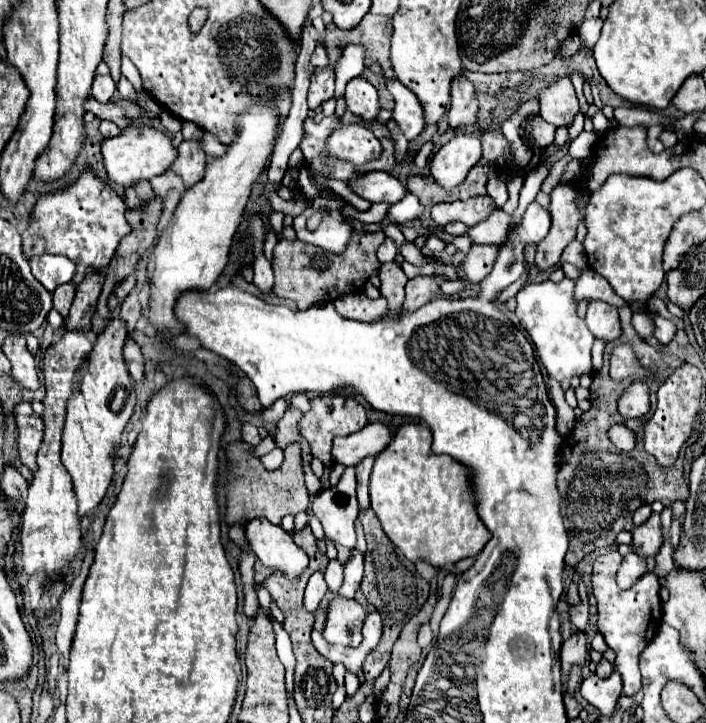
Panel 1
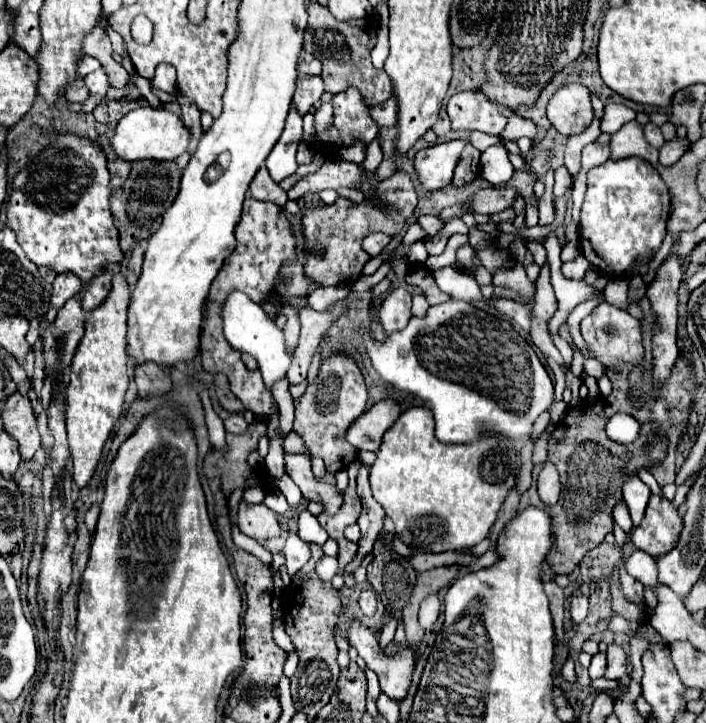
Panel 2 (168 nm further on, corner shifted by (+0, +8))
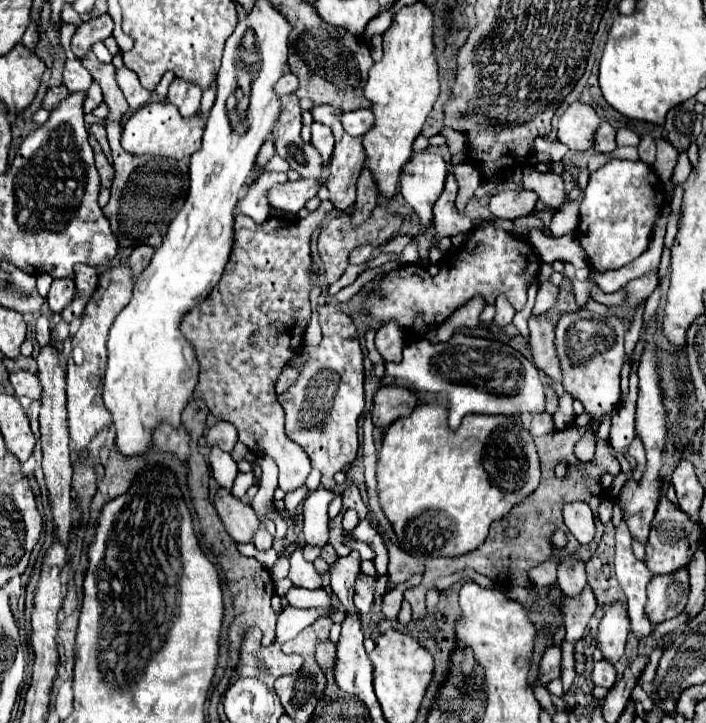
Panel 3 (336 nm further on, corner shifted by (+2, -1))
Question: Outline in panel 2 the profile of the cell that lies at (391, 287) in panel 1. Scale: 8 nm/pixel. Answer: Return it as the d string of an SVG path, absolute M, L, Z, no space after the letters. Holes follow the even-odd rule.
M405 288L391 290L379 310L385 332L403 330L411 318L411 292Z

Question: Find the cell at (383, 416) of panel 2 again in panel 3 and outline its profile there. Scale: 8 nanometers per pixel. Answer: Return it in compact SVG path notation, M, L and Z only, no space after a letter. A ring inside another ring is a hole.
M383 385L375 393L373 423L385 431L395 419L411 415L411 411L415 409L417 403L419 403L419 397L413 391L409 391L405 387Z

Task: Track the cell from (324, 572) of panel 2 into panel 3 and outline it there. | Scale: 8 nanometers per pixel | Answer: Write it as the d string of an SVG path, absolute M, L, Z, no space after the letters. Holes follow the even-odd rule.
M301 551L293 553L293 557L291 557L291 569L289 569L287 577L291 579L293 585L305 587L305 589L319 589L321 583L323 583L321 575L315 571L313 563L309 563L309 561L305 561L301 557Z

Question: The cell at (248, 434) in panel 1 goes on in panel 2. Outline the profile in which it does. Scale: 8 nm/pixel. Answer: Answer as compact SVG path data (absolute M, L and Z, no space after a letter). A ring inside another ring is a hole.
M231 414L225 420L225 430L231 432L231 434L245 434L249 430L249 424L241 414Z

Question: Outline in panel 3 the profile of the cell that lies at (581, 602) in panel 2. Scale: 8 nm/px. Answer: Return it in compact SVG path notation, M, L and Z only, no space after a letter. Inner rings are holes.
M565 557L557 567L557 583L567 595L577 595L585 587L585 563L575 557Z

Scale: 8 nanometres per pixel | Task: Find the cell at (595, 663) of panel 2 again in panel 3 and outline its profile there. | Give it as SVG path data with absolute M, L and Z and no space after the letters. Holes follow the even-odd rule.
M601 659L601 661L595 661L595 667L593 667L593 673L591 673L591 679L593 679L595 685L605 687L605 689L611 689L613 683L617 681L617 671L615 671L615 667L613 667L609 661Z

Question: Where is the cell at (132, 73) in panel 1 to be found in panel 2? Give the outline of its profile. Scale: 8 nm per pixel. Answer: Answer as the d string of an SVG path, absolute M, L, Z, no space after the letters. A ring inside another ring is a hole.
M102 15L99 16L99 20L97 20L97 24L101 24L106 30L107 34L111 40L112 48L118 54L126 54L127 55L127 47L124 39L115 32L105 20L103 20Z

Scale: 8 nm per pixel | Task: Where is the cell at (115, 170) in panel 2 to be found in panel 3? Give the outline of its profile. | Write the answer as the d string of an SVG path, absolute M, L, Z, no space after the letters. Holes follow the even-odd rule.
M89 135L89 143L91 143L91 147L93 147L93 153L95 153L97 171L99 171L99 175L101 175L101 193L99 193L99 205L101 205L101 207L105 207L105 205L107 205L107 201L109 201L109 189L111 189L111 181L113 181L113 175L115 175L115 171L113 171L111 163L107 161L107 157L103 155L103 151L101 151L101 145L97 143L97 139Z

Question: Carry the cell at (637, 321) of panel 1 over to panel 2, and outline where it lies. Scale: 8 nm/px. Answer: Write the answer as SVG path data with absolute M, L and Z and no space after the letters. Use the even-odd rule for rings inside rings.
M609 280L609 284L603 290L605 300L621 310L629 308L629 298L627 298L627 284L625 282L617 282L617 280Z

